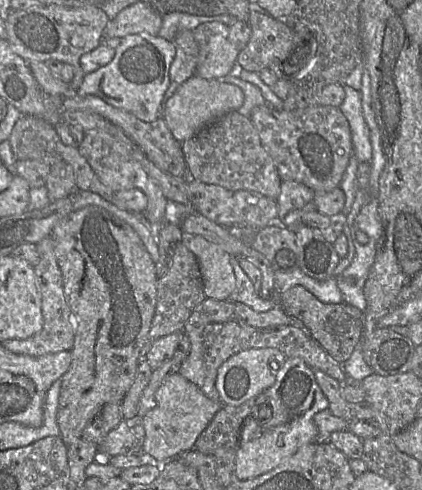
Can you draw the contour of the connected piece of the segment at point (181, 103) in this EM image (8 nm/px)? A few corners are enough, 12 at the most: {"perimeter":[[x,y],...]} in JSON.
{"perimeter":[[194,74],[163,118],[182,143],[237,111],[238,86]]}

